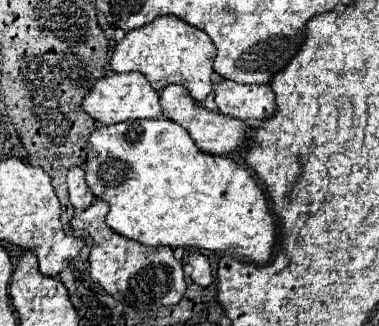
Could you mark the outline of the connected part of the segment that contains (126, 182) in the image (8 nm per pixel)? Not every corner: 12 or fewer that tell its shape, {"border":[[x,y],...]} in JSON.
{"border":[[170,119],[98,127],[86,183],[142,245],[270,261],[276,221]]}

